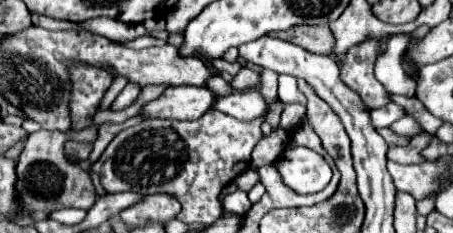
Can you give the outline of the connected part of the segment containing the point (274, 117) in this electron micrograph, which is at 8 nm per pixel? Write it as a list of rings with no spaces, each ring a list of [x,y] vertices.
[[[279,97],[275,99],[275,103],[273,103],[273,111],[265,117],[265,121],[271,125],[271,129],[273,131],[277,131],[281,125],[279,125],[279,121],[281,121],[281,107],[283,107],[283,103],[279,101]]]

